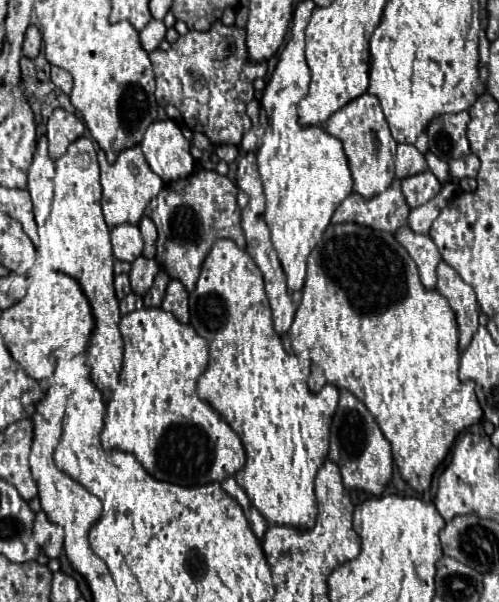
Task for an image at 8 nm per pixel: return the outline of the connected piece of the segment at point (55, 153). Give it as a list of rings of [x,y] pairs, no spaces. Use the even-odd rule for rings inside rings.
[[[55,109],[55,113],[49,117],[47,123],[47,143],[49,143],[49,157],[57,161],[61,155],[65,155],[67,147],[79,139],[85,131],[85,125],[71,113],[63,109]]]

